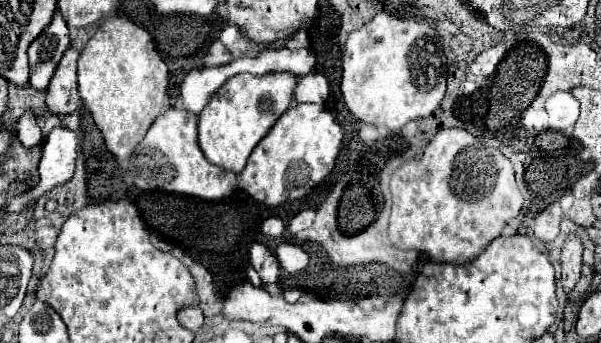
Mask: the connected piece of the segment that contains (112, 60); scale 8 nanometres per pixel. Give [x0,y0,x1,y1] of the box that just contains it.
[79,18,169,162]

